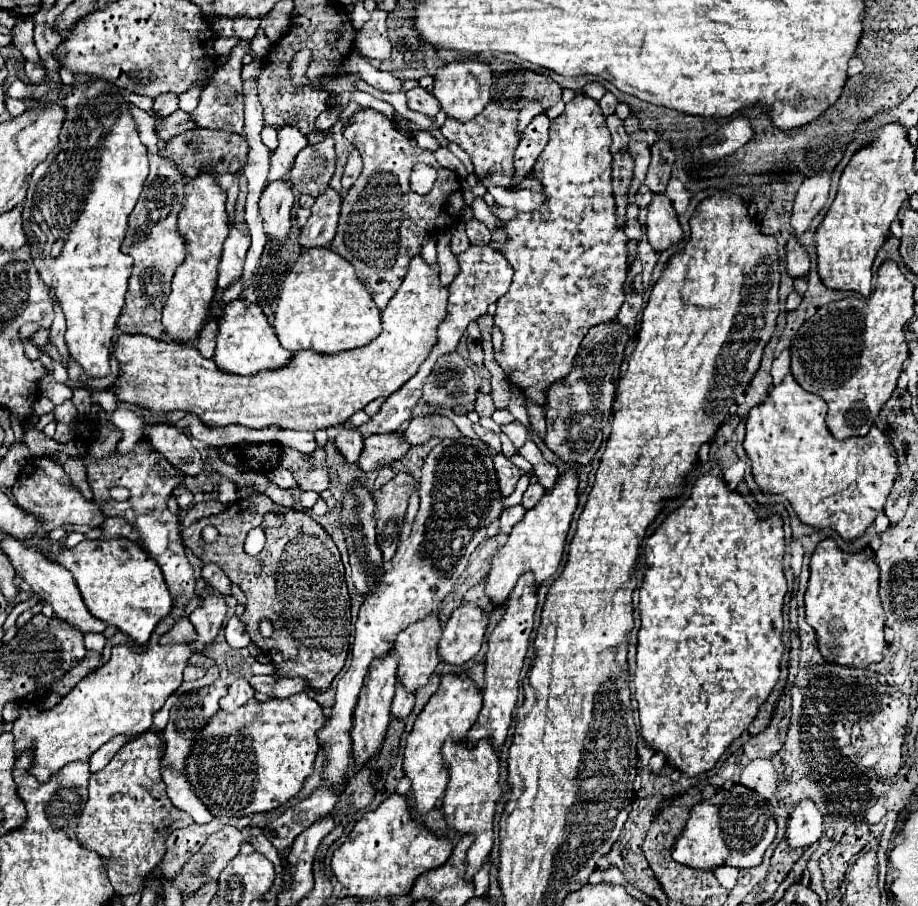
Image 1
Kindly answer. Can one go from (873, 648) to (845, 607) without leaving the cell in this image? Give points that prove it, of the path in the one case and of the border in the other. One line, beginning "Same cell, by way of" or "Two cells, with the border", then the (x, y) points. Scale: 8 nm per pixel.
Same cell, by way of (867, 638)

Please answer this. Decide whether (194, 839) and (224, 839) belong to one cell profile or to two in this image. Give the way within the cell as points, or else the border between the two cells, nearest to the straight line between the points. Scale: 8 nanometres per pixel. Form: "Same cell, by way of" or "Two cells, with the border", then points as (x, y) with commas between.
Two cells, with the border (175, 882), (184, 863), (187, 863), (189, 858), (192, 858), (199, 852), (201, 846), (205, 844), (211, 834), (222, 830), (225, 822)

